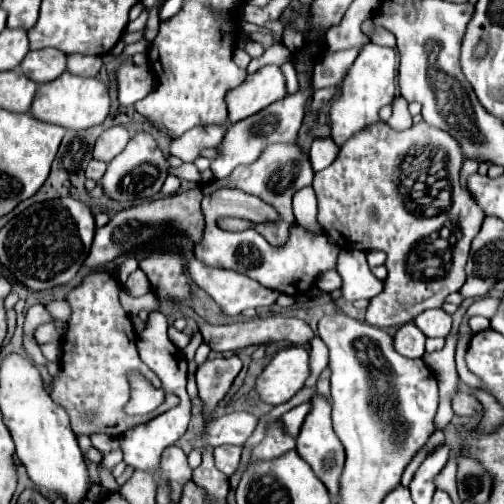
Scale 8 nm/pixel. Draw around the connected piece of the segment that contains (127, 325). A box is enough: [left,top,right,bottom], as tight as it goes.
[50,273,179,437]

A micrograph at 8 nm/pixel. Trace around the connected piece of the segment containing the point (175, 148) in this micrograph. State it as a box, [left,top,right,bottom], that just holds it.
[170,121,230,163]

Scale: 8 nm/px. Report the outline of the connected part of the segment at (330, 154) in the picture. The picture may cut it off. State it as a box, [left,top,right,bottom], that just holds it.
[310,137,338,171]

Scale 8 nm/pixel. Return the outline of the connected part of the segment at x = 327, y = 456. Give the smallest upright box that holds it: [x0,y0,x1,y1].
[296,393,344,497]

